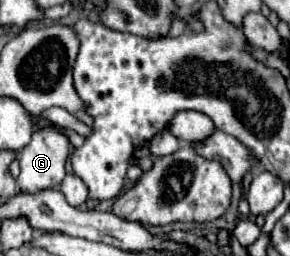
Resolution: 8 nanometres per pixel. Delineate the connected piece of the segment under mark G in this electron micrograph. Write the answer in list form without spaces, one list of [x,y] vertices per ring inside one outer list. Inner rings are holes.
[[[52,128],[34,132],[32,136],[34,136],[32,142],[20,152],[20,174],[16,178],[16,182],[24,194],[36,194],[36,192],[42,192],[48,188],[58,188],[62,178],[66,176],[64,164],[68,160],[68,148],[70,148],[68,138]]]

